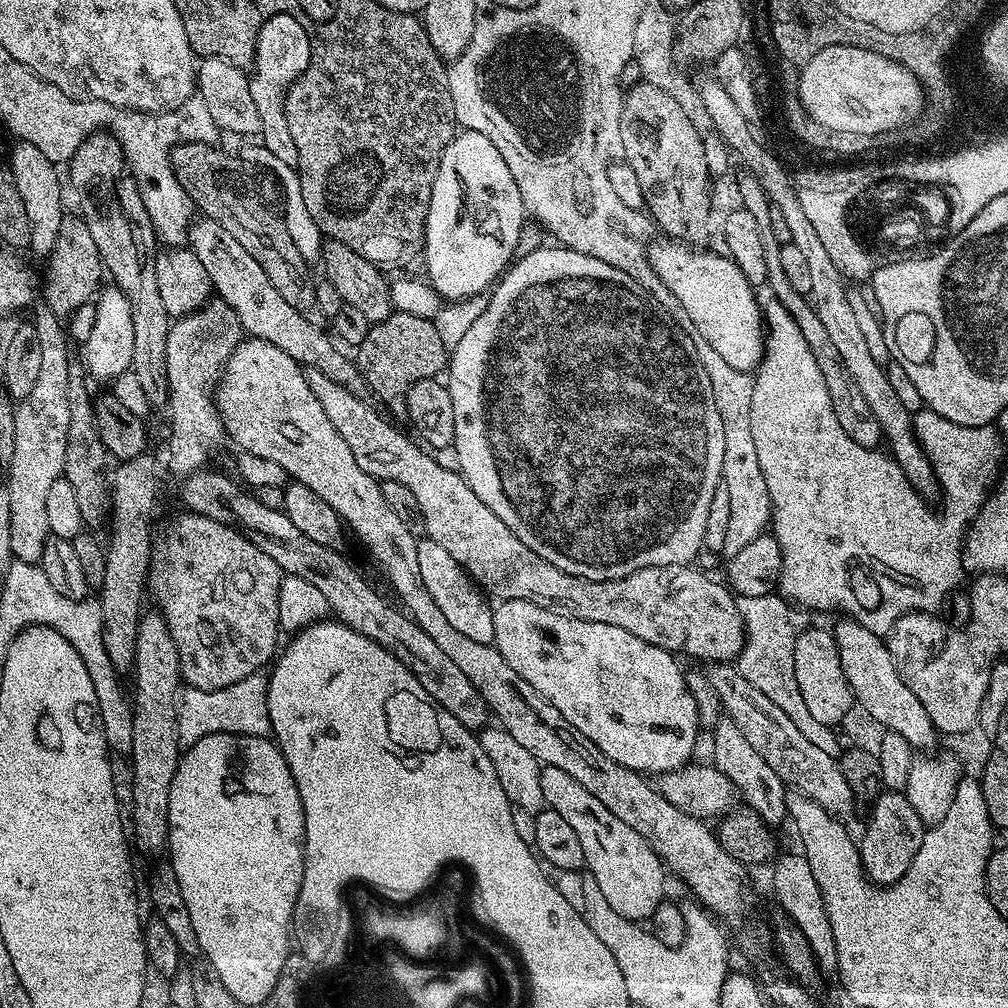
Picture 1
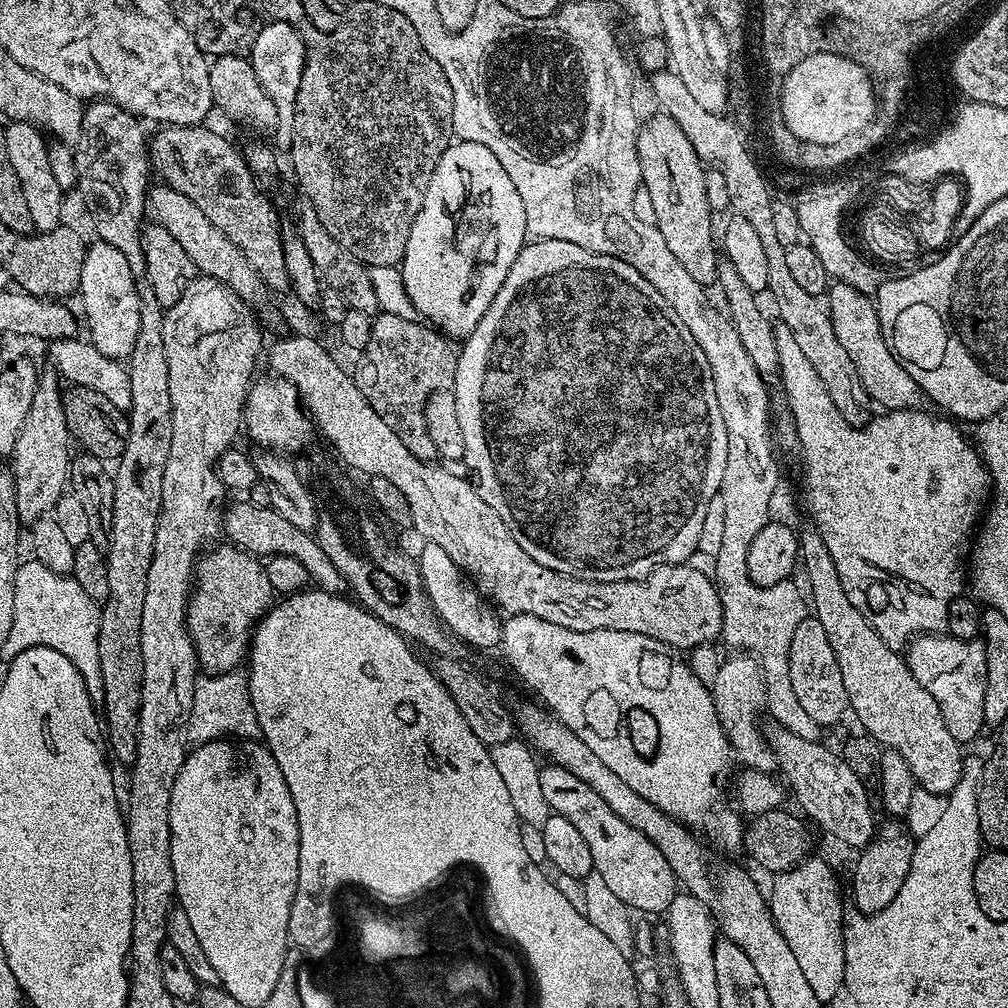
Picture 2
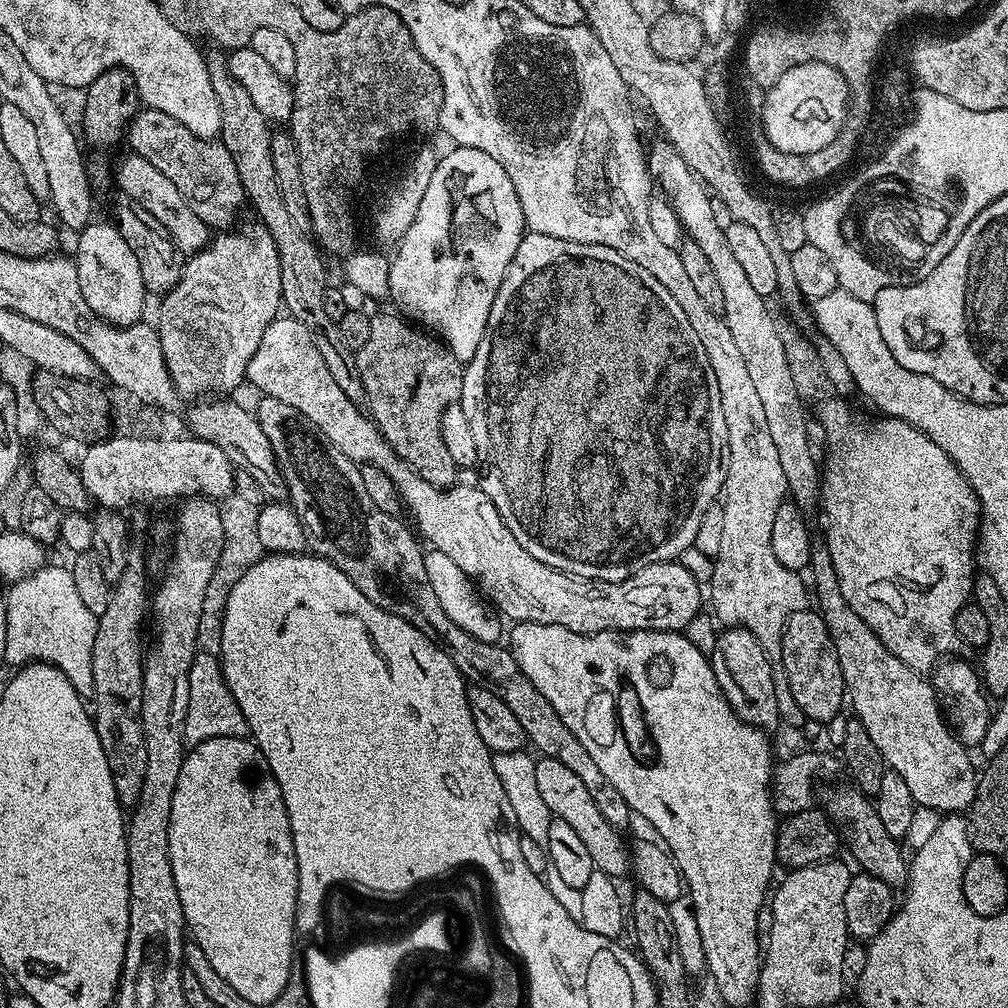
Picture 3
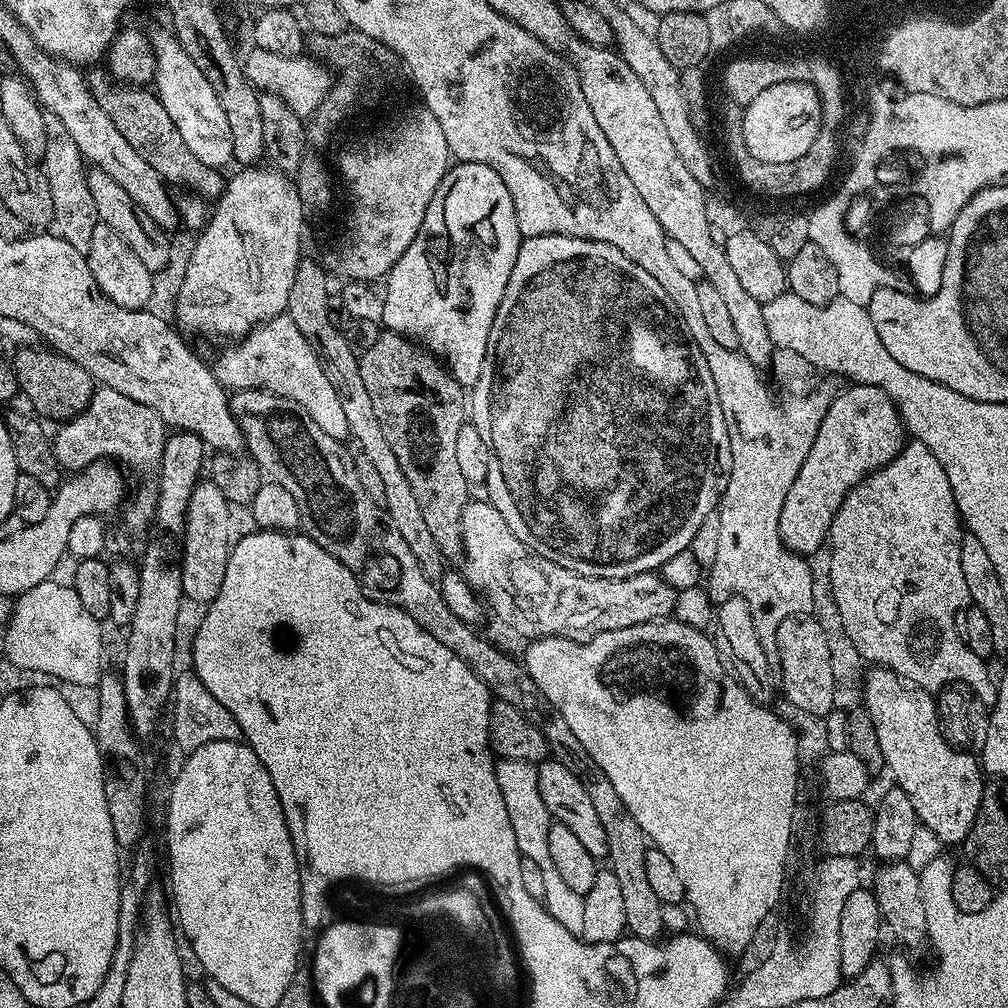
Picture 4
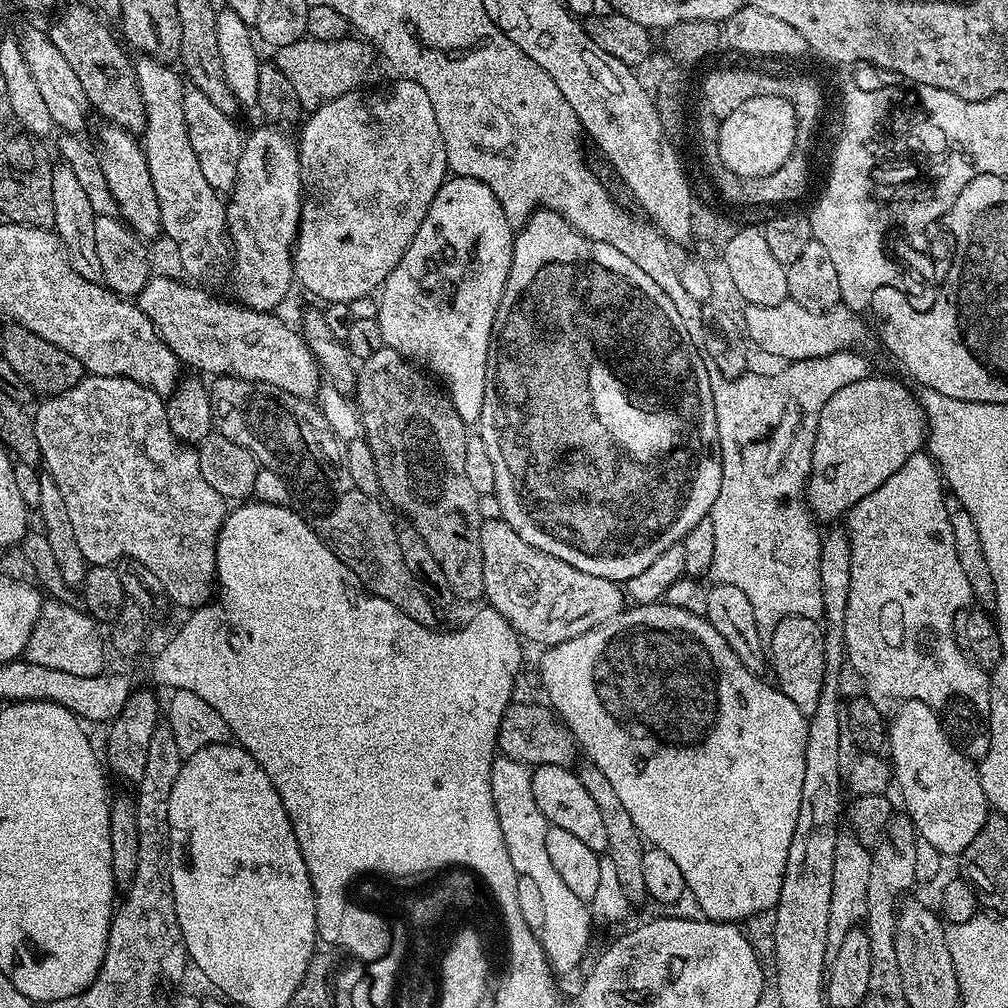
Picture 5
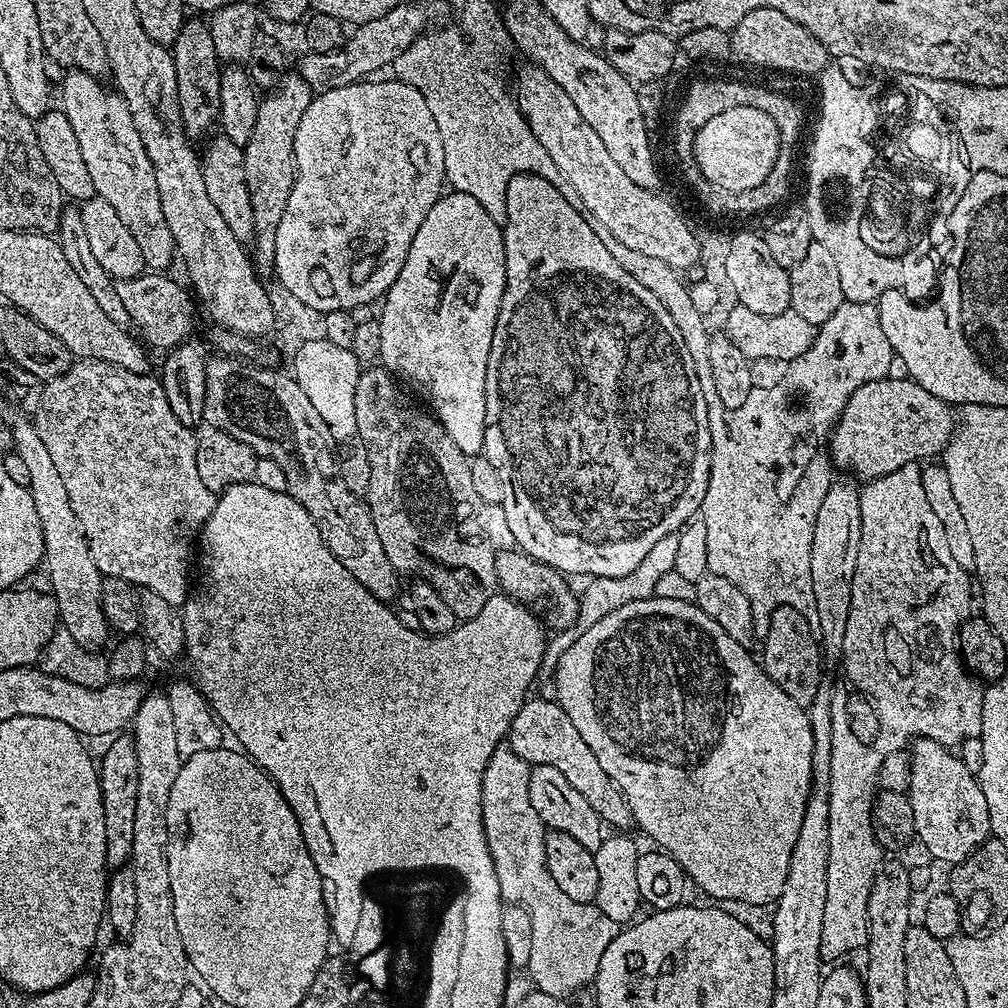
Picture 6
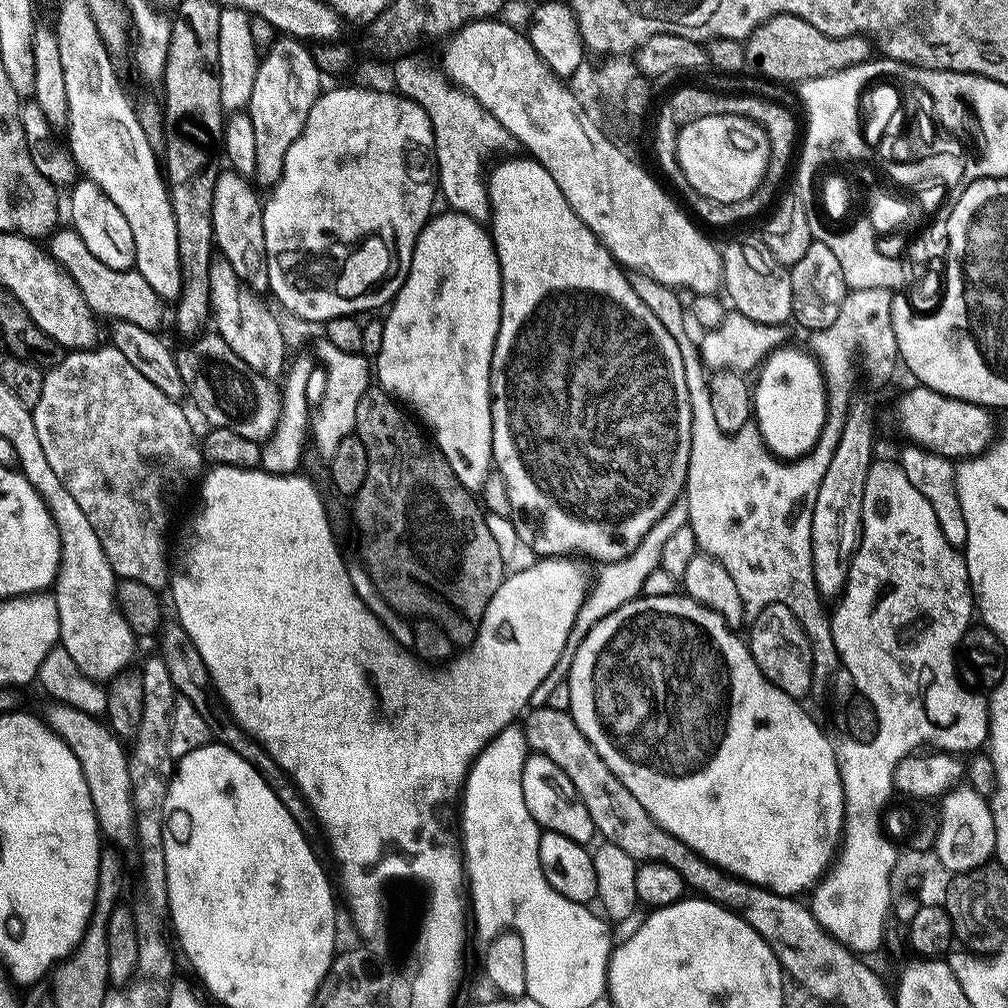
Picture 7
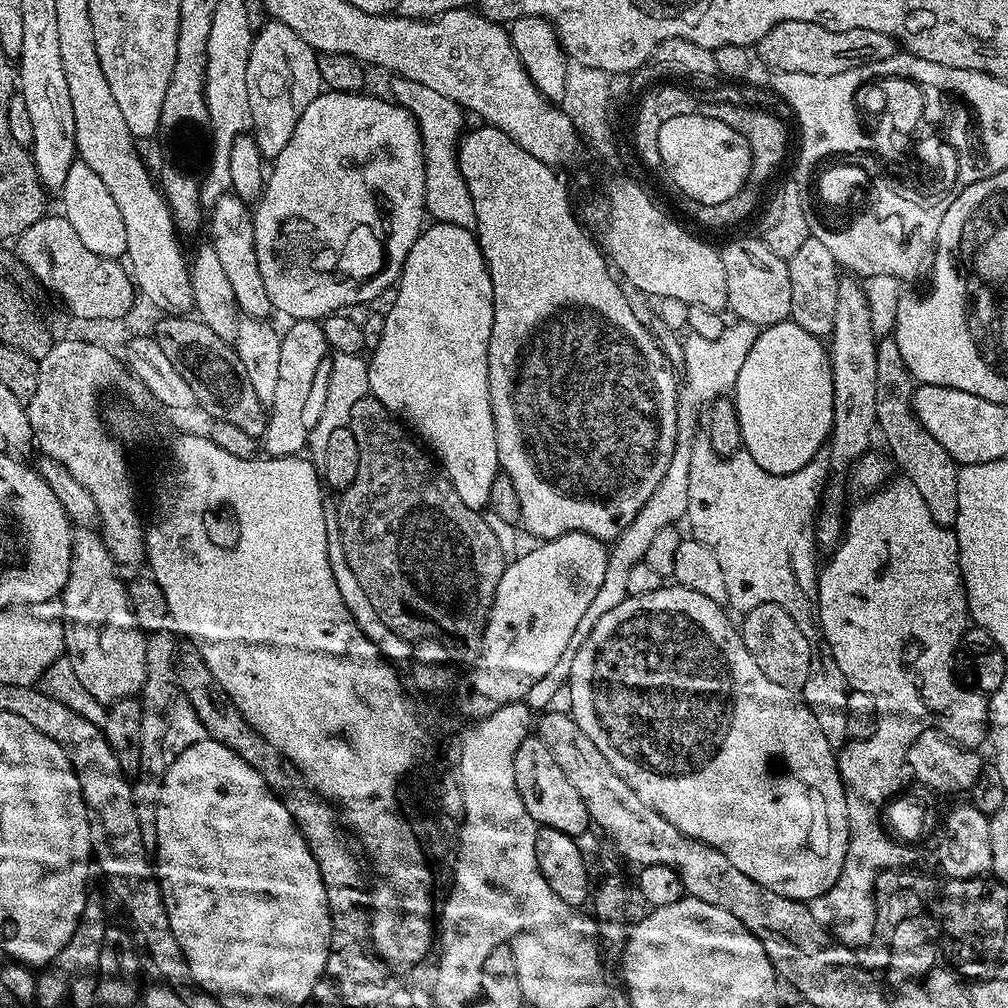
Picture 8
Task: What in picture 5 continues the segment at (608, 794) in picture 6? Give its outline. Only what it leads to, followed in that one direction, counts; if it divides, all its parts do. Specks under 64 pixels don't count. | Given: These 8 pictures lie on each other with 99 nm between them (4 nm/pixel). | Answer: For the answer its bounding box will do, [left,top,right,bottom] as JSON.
[496,704,578,767]

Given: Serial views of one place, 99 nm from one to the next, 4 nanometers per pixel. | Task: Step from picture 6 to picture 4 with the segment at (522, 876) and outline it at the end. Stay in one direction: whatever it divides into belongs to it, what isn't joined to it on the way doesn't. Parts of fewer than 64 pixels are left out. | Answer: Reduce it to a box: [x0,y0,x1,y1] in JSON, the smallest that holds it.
[496,758,584,934]

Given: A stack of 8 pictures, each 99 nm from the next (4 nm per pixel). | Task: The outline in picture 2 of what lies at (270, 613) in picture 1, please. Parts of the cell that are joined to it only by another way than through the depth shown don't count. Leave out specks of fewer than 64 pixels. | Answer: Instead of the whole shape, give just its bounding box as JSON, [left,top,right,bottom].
[186,542,274,674]

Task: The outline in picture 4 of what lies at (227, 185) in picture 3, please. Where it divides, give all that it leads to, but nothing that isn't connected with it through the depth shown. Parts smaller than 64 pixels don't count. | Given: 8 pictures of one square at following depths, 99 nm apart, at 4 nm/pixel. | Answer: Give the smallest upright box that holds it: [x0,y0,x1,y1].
[86,66,225,198]

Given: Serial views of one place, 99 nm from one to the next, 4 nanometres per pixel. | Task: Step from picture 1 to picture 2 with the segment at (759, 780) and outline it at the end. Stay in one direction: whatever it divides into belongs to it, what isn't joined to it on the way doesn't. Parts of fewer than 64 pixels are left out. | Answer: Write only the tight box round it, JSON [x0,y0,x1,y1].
[710,654,774,772]

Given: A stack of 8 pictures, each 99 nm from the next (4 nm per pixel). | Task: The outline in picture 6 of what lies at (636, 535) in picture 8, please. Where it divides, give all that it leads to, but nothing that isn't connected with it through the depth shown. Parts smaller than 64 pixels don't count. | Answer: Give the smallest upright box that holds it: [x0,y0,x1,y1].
[544,534,678,665]

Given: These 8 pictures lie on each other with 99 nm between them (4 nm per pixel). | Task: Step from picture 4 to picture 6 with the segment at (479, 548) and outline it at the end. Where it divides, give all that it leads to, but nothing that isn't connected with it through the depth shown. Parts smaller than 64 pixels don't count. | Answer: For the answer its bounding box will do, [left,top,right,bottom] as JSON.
[496,550,580,630]

